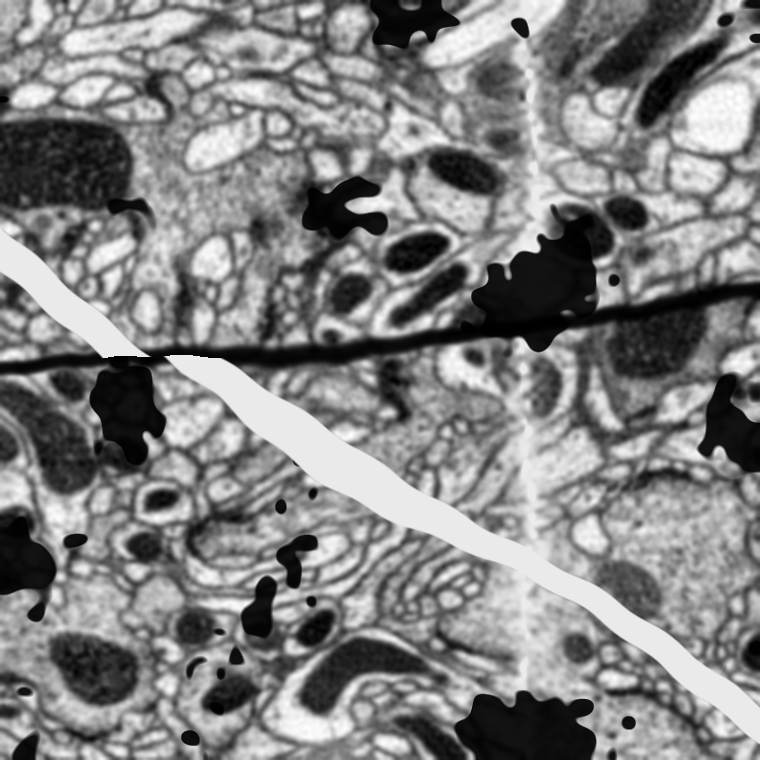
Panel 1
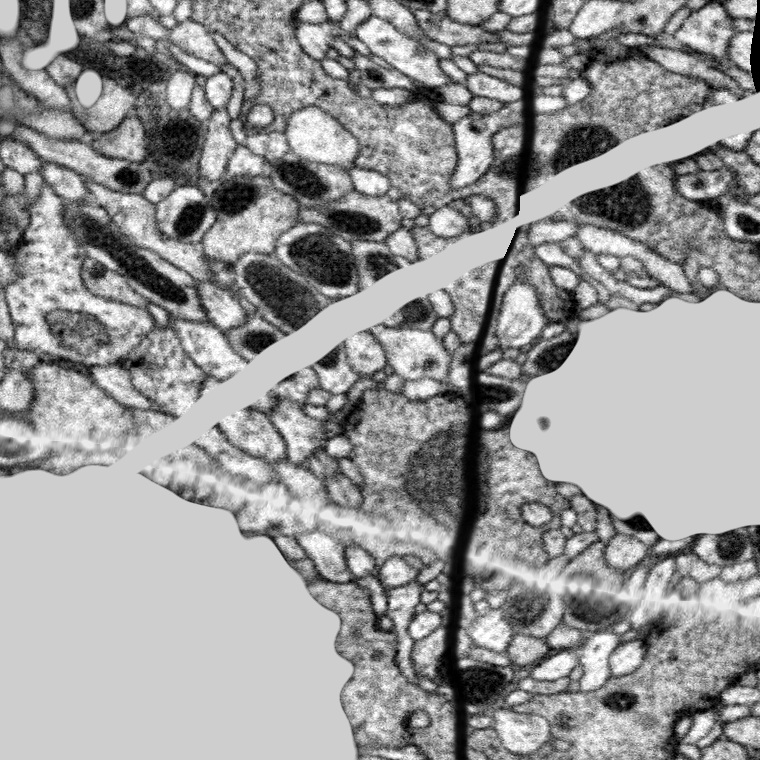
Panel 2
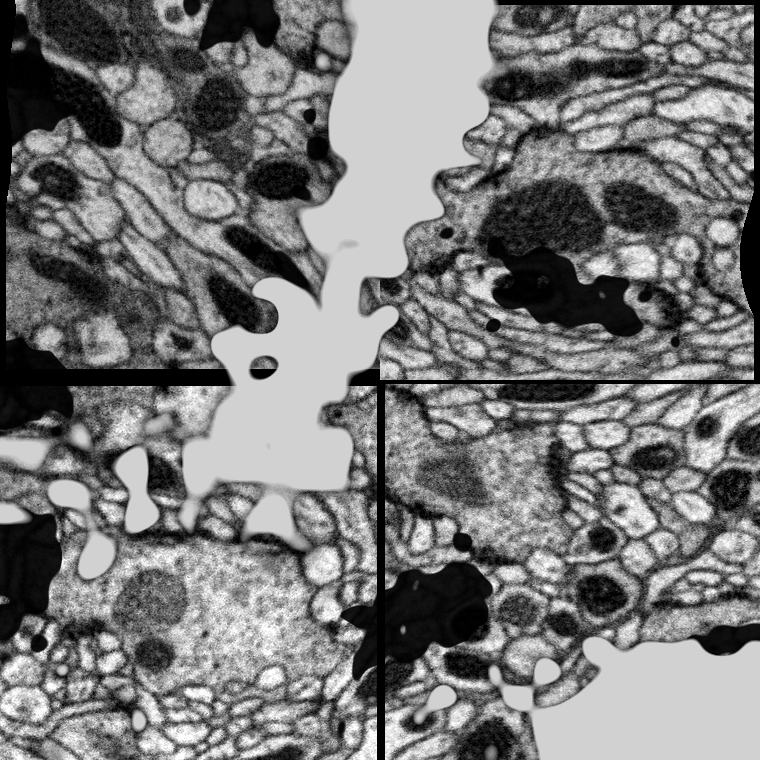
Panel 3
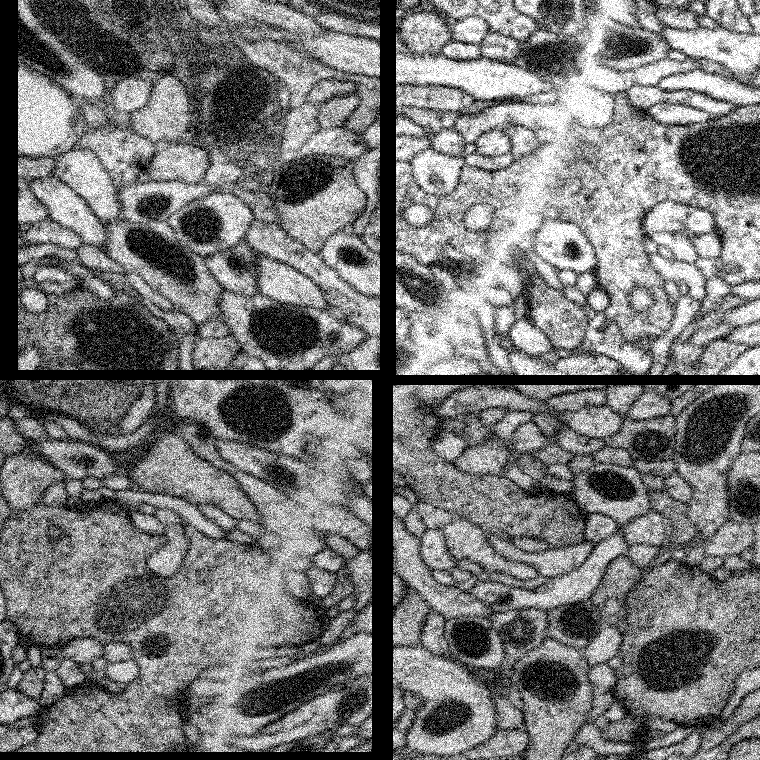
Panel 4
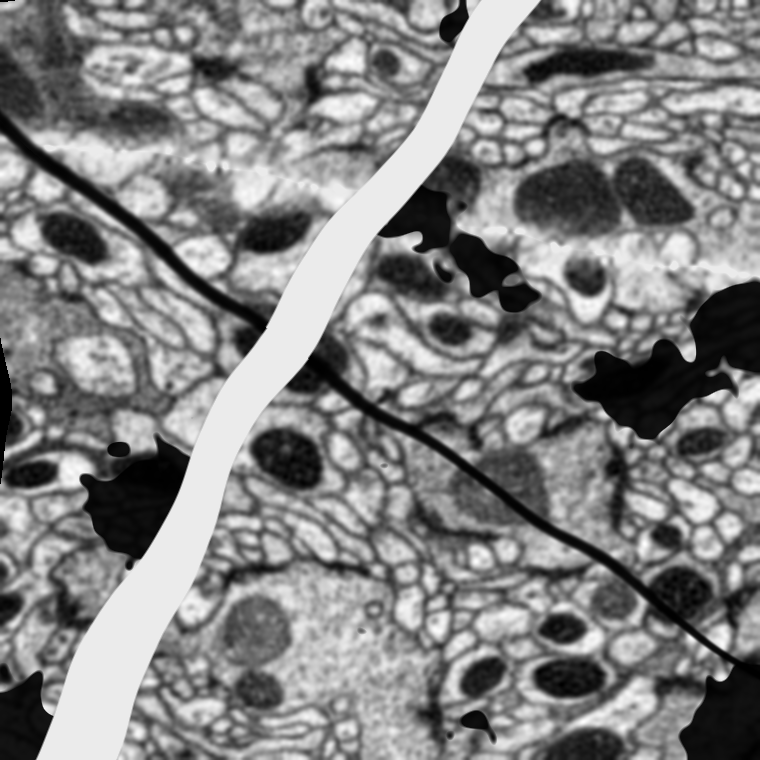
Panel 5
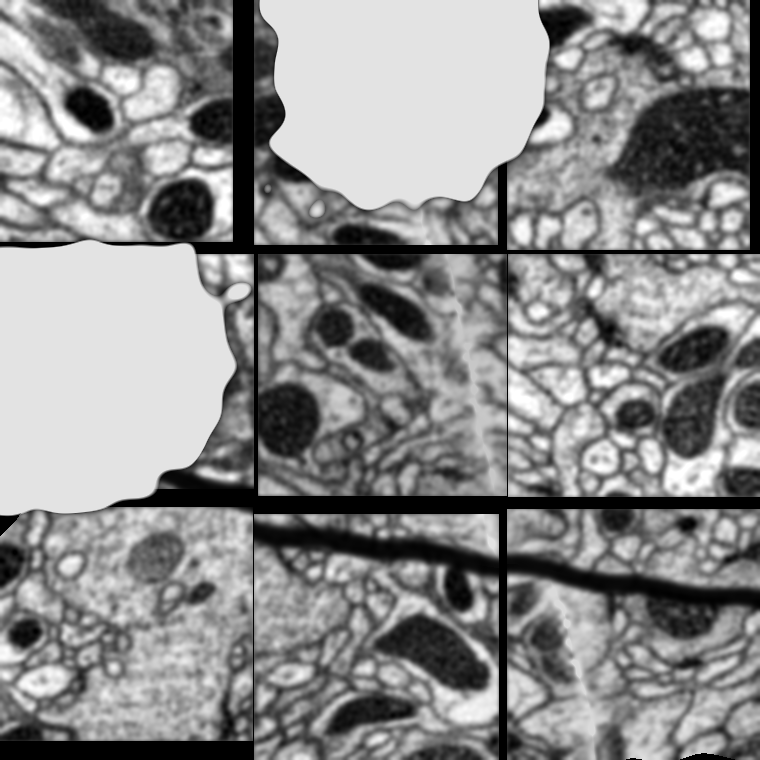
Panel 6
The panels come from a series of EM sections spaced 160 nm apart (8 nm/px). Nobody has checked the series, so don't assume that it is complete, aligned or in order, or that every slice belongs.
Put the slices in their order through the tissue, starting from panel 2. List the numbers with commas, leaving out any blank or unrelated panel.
2, 5, 3, 4, 1, 6

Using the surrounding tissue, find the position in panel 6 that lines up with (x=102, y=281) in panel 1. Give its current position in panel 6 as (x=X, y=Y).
(x=662, y=244)

